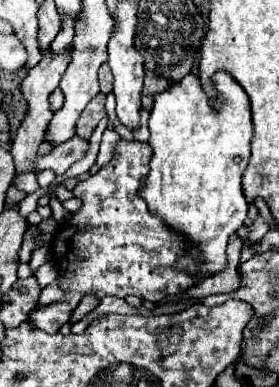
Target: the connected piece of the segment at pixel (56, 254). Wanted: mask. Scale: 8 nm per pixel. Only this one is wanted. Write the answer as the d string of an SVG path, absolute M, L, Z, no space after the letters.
M120 139L114 147L112 161L72 189L74 197L82 199L82 207L70 221L58 225L58 233L50 243L52 261L58 265L60 273L58 285L64 291L64 297L44 307L38 305L32 311L30 321L40 331L50 335L58 333L60 327L70 321L84 295L96 295L98 299L106 295L136 295L156 303L168 295L184 295L195 285L194 275L180 271L176 261L194 255L196 261L202 262L196 247L190 245L184 235L178 235L174 229L170 231L158 215L150 215L138 193L144 183L142 179L146 179L150 171L150 157L150 143Z

